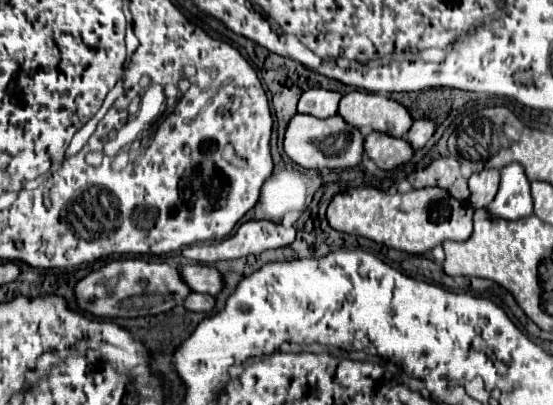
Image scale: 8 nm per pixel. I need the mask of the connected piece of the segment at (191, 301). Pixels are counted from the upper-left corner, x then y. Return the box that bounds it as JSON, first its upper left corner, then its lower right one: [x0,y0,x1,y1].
[184,292,216,312]

